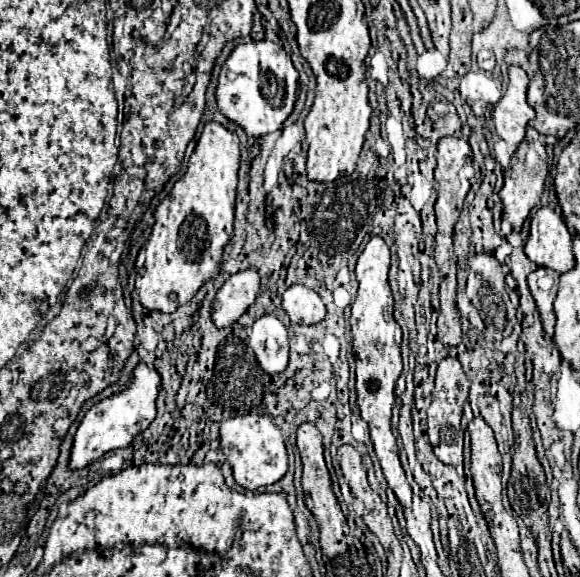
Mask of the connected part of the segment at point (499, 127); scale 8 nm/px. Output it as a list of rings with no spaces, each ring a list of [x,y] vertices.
[[[509,68],[509,86],[493,110],[493,124],[497,134],[509,144],[509,152],[513,154],[521,140],[525,138],[525,128],[529,120],[533,120],[535,112],[527,104],[527,84],[529,78],[523,68]]]

